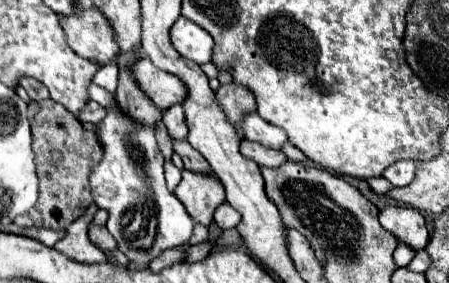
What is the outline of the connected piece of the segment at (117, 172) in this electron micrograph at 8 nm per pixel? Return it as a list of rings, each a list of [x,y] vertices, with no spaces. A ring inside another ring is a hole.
[[[116,105],[106,109],[106,117],[104,121],[98,125],[98,137],[104,145],[104,159],[100,161],[100,165],[96,165],[96,169],[90,175],[90,185],[92,185],[92,197],[94,203],[108,211],[108,231],[112,233],[112,237],[118,243],[118,249],[130,259],[130,263],[134,265],[148,265],[152,263],[162,251],[172,249],[172,247],[180,247],[186,245],[192,237],[192,229],[194,229],[194,221],[190,219],[190,215],[184,211],[184,205],[180,201],[174,199],[174,195],[168,191],[166,181],[164,181],[164,157],[156,145],[154,139],[154,129],[152,127],[144,127],[138,125],[136,121],[128,119],[124,113],[118,111]],[[136,221],[136,233],[128,233],[128,225]]]

